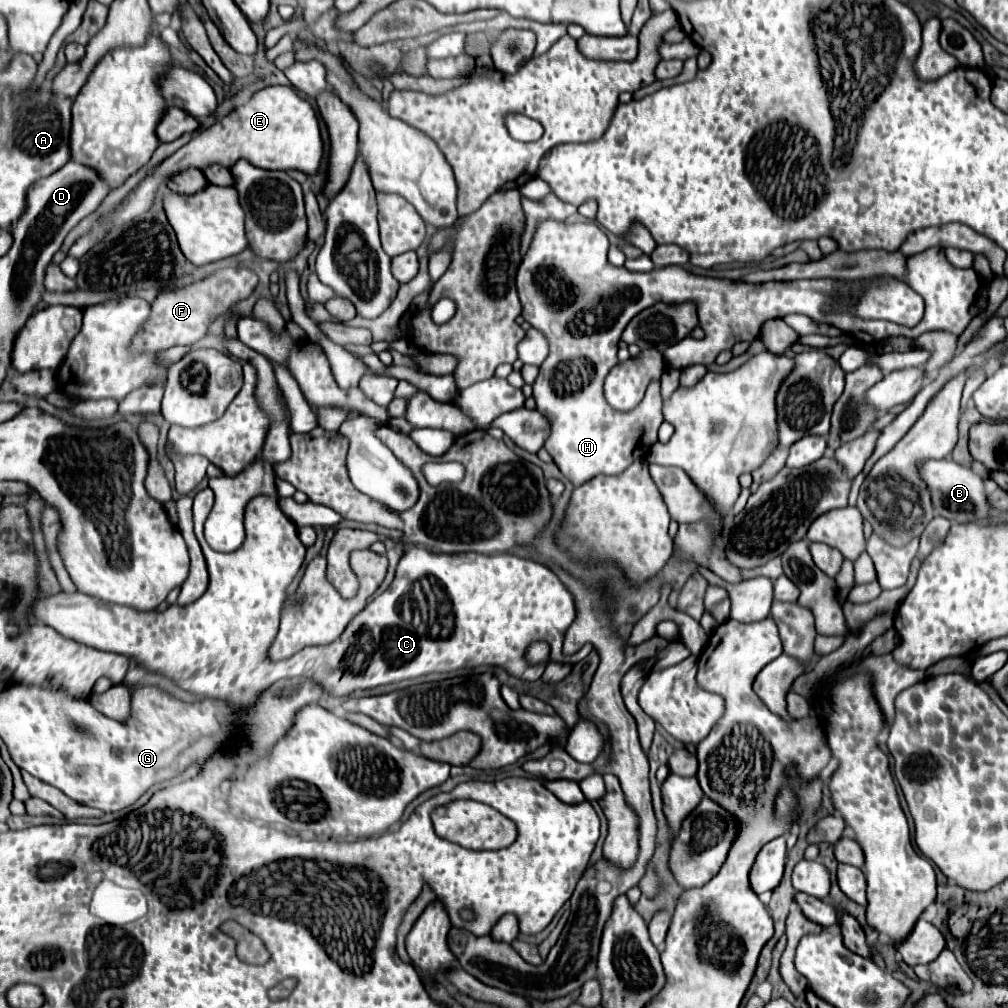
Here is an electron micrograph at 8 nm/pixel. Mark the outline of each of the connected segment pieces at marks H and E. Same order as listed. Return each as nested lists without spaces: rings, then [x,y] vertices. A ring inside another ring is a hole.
[[[542,220],[536,226],[532,244],[516,274],[522,316],[534,328],[542,330],[550,342],[550,356],[540,366],[540,374],[532,384],[536,410],[552,424],[552,432],[544,448],[574,486],[580,486],[598,474],[624,472],[634,462],[634,448],[638,446],[644,430],[650,428],[656,436],[658,426],[664,422],[660,382],[652,382],[654,376],[660,378],[664,372],[662,354],[658,350],[642,350],[626,362],[618,362],[616,358],[616,344],[626,324],[656,302],[712,302],[712,310],[702,310],[698,306],[698,324],[706,334],[700,340],[700,364],[710,364],[720,352],[732,350],[736,342],[754,342],[766,320],[784,318],[792,312],[806,314],[816,324],[834,326],[852,336],[862,330],[876,342],[890,338],[880,344],[876,352],[912,350],[914,340],[908,338],[918,338],[930,330],[948,330],[960,336],[972,320],[970,306],[981,288],[979,275],[972,268],[954,268],[946,260],[942,248],[928,248],[916,256],[910,256],[906,284],[924,298],[926,312],[914,328],[906,328],[892,322],[860,320],[848,312],[836,316],[822,314],[824,302],[832,302],[832,298],[840,292],[858,292],[858,282],[842,284],[838,280],[824,278],[746,284],[696,276],[680,266],[654,268],[652,272],[642,274],[630,272],[624,266],[612,266],[606,254],[608,236],[600,226],[592,222],[566,224],[558,220]]]
[[[268,86],[268,88],[254,92],[246,104],[234,108],[228,116],[220,118],[216,124],[212,124],[210,128],[196,134],[186,146],[182,146],[178,152],[174,152],[170,158],[166,158],[158,166],[154,176],[144,178],[140,182],[140,186],[136,188],[136,192],[128,200],[114,206],[114,210],[108,212],[106,216],[100,216],[94,222],[94,226],[90,228],[90,232],[86,232],[82,238],[78,238],[72,244],[72,248],[68,250],[68,256],[72,256],[72,258],[84,256],[112,228],[122,226],[124,222],[130,222],[138,214],[144,214],[152,206],[158,186],[164,184],[172,174],[176,174],[188,166],[202,170],[204,166],[214,164],[214,162],[230,168],[240,158],[246,158],[250,164],[264,168],[264,170],[292,170],[294,168],[294,170],[302,170],[306,174],[314,174],[318,170],[320,158],[322,158],[322,138],[318,132],[316,112],[308,104],[308,100],[300,98],[300,94],[296,94],[288,86]]]

